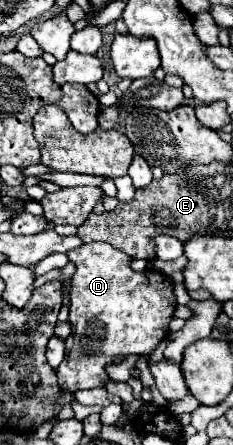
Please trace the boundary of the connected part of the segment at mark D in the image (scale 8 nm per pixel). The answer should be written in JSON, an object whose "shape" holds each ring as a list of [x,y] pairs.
{"shape":[[[89,242],[73,252],[67,252],[69,262],[75,264],[75,274],[71,278],[71,306],[69,324],[71,336],[65,340],[65,360],[57,368],[57,382],[61,392],[73,392],[81,388],[95,388],[109,382],[105,374],[105,364],[113,364],[117,354],[153,354],[157,344],[169,334],[169,320],[173,318],[177,300],[173,292],[173,282],[157,270],[131,270],[131,258],[115,250],[105,242]]]}

